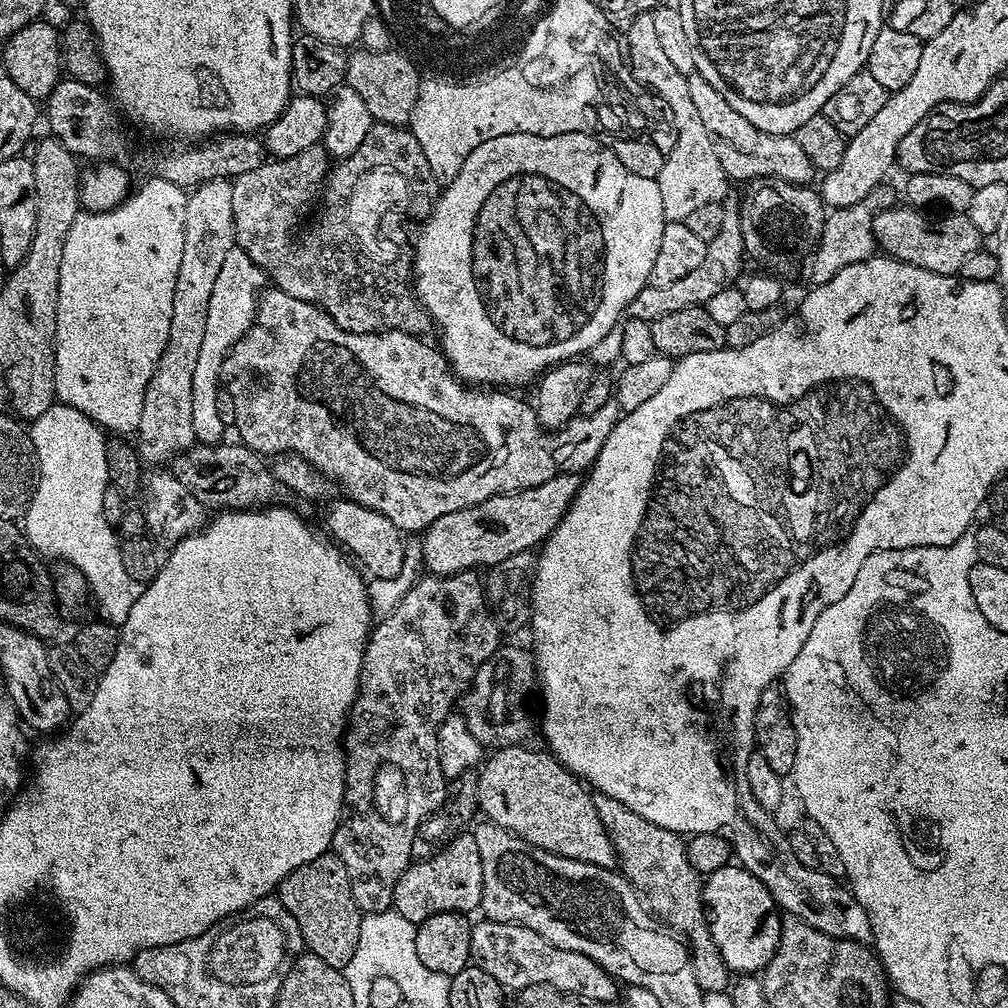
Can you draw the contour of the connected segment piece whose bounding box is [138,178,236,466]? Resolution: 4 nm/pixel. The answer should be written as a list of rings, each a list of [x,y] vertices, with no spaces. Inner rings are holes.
[[[208,180],[195,185],[184,202],[184,245],[178,278],[174,282],[174,314],[170,318],[170,338],[146,386],[142,418],[138,429],[138,452],[148,466],[164,466],[193,447],[191,430],[191,378],[198,359],[214,281],[226,250],[236,244],[232,217],[232,180]]]

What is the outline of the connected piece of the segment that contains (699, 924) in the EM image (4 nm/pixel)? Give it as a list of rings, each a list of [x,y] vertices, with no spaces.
[[[608,796],[608,812],[600,812],[612,838],[620,849],[624,867],[620,869],[623,879],[632,883],[632,888],[644,899],[644,904],[660,920],[678,928],[685,936],[687,952],[692,955],[692,973],[698,986],[706,992],[728,992],[730,970],[714,946],[714,938],[704,916],[702,899],[702,876],[691,868],[685,852],[685,841],[680,838],[657,840],[662,830],[654,822],[646,822],[630,806],[622,806],[618,798]]]

